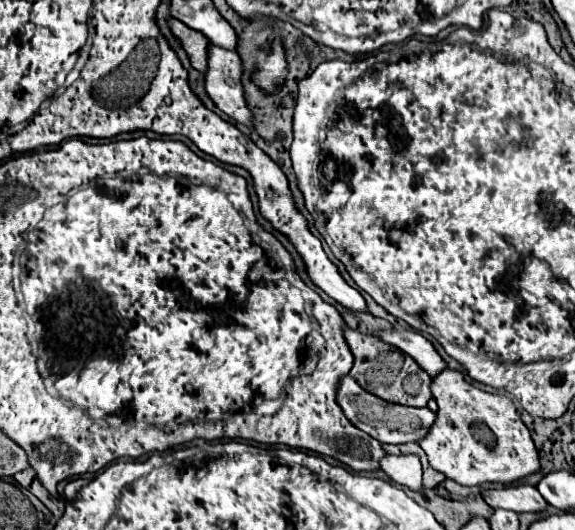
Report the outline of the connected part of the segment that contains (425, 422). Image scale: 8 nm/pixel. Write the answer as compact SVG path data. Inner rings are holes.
M350 375L342 379L342 385L338 389L338 403L344 411L344 415L362 431L378 439L380 443L418 443L424 439L430 431L430 427L436 421L436 411L430 411L428 407L404 407L404 405L394 405L388 401L382 401L380 397L364 391Z

